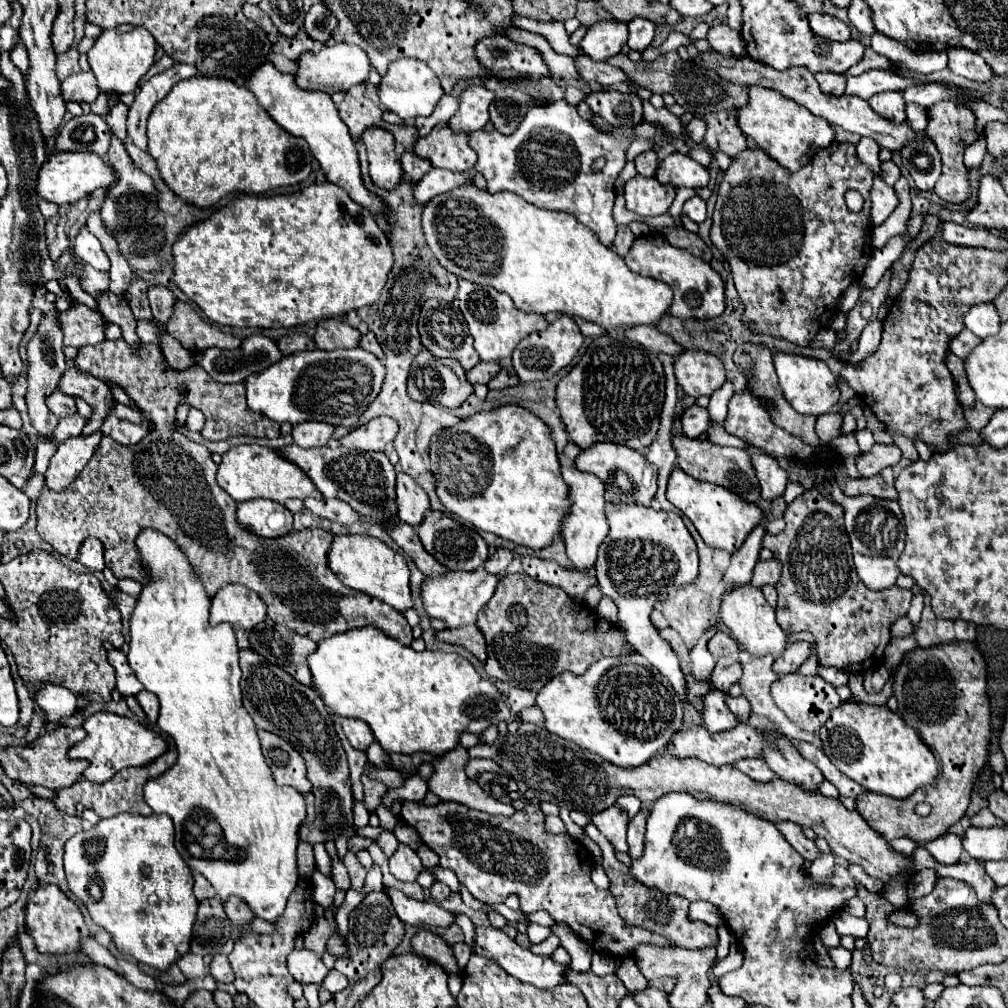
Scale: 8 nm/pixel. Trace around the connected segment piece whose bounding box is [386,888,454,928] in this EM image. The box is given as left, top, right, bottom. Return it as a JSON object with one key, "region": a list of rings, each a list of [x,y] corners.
{"region":[[[388,890],[388,896],[396,908],[396,914],[402,922],[418,928],[448,928],[454,924],[454,912],[440,908],[434,902],[418,902],[412,898],[406,898],[400,890]]]}

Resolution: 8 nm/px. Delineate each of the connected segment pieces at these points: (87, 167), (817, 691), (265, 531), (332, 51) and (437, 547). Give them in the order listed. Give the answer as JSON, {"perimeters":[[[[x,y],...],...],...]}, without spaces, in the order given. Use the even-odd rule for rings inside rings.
{"perimeters":[[[[54,152],[40,168],[36,190],[40,198],[64,206],[86,198],[96,188],[110,188],[112,182],[116,182],[116,170],[112,170],[102,156],[92,152]]],[[[798,672],[780,676],[780,678],[772,684],[772,696],[774,696],[774,702],[778,704],[778,708],[784,710],[784,714],[786,714],[798,728],[808,730],[808,732],[818,732],[818,730],[822,728],[822,724],[826,722],[828,714],[830,714],[838,704],[842,704],[836,688],[830,686],[824,678],[820,678],[820,676],[802,676],[802,674],[798,674]]],[[[272,500],[240,502],[236,508],[240,526],[262,538],[276,538],[288,534],[292,528],[292,512]]],[[[332,44],[332,46],[324,46],[318,54],[306,52],[300,56],[296,82],[300,88],[308,88],[308,90],[324,90],[328,94],[346,92],[350,86],[366,82],[370,68],[372,66],[368,62],[368,56],[364,54],[364,50],[360,50],[360,46]]],[[[428,510],[422,524],[418,526],[418,536],[420,536],[424,548],[448,570],[476,570],[488,558],[488,544],[476,530],[462,526],[460,522],[452,520],[450,516],[446,516],[444,512],[438,512],[438,510]]]]}

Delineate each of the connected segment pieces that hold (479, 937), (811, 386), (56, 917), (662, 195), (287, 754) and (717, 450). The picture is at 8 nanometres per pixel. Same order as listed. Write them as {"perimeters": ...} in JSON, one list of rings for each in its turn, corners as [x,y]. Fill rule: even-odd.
{"perimeters":[[[[476,928],[476,950],[478,954],[498,962],[510,976],[522,980],[522,982],[528,982],[532,986],[538,986],[542,990],[552,990],[556,988],[558,984],[564,984],[566,978],[564,978],[564,972],[566,972],[566,964],[558,964],[552,960],[552,956],[538,956],[538,954],[532,954],[530,950],[518,946],[512,938],[508,938],[502,930],[498,928]]],[[[774,352],[774,366],[776,374],[780,380],[780,388],[784,390],[786,400],[792,404],[792,408],[800,414],[812,414],[812,416],[822,416],[834,410],[840,398],[838,382],[836,376],[830,372],[830,368],[822,360],[812,360],[804,356],[794,356],[794,354],[782,354]]],[[[56,884],[40,886],[34,892],[34,898],[26,906],[26,928],[30,936],[34,938],[36,950],[42,954],[68,954],[68,952],[78,952],[80,942],[92,932],[88,930],[84,916],[74,900],[70,900]]],[[[634,176],[624,186],[626,208],[640,216],[660,216],[666,214],[674,202],[674,186],[664,186],[656,178]]],[[[258,730],[262,752],[266,758],[266,764],[274,772],[274,780],[280,786],[292,786],[302,794],[308,794],[312,790],[310,780],[306,778],[306,764],[304,758],[300,758],[300,752],[296,752],[284,738]]],[[[676,416],[676,422],[674,422],[674,428],[672,428],[670,440],[672,440],[672,446],[674,446],[676,456],[678,456],[678,466],[686,474],[694,476],[696,480],[706,480],[706,482],[724,486],[724,488],[732,490],[734,494],[738,494],[740,498],[744,498],[748,502],[758,502],[760,500],[760,486],[758,486],[758,478],[756,478],[754,468],[752,468],[752,462],[750,462],[750,454],[748,452],[736,450],[736,448],[718,446],[718,444],[710,442],[708,438],[688,438],[682,432],[680,416]]]]}

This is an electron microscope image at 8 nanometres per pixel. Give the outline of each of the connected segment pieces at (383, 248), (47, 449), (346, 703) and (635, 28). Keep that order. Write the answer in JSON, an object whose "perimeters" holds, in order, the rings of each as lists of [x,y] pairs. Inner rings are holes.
{"perimeters":[[[[332,182],[312,184],[300,192],[294,192],[294,194],[278,194],[278,196],[244,194],[244,196],[238,196],[230,204],[226,204],[224,208],[214,212],[210,218],[206,218],[204,222],[200,220],[200,222],[192,224],[184,234],[180,234],[180,238],[172,246],[172,258],[174,258],[174,284],[176,284],[176,288],[180,288],[192,302],[196,302],[200,306],[200,310],[212,322],[216,322],[220,326],[232,326],[232,328],[246,328],[246,326],[260,329],[292,328],[292,326],[306,324],[312,320],[334,318],[334,316],[342,316],[350,310],[370,306],[372,302],[376,302],[376,298],[380,298],[380,292],[382,292],[388,272],[392,268],[390,242],[388,242],[386,234],[380,230],[380,226],[376,224],[370,210],[366,210],[364,206],[354,202],[340,186],[336,186]]],[[[40,440],[36,444],[36,464],[34,464],[34,470],[38,474],[44,474],[46,468],[48,468],[48,462],[52,458],[52,454],[56,452],[58,444],[56,442],[48,442],[48,440]]],[[[376,626],[354,628],[320,642],[316,652],[308,656],[308,664],[314,676],[314,686],[322,694],[326,706],[338,716],[364,720],[386,752],[428,752],[442,756],[456,748],[460,734],[464,732],[480,734],[492,724],[496,726],[500,722],[512,722],[510,702],[500,694],[494,682],[484,680],[466,658],[454,652],[438,650],[414,652],[410,646],[388,638]]],[[[636,18],[628,24],[630,36],[628,36],[628,46],[632,50],[646,50],[654,38],[654,22],[646,18]]]]}

